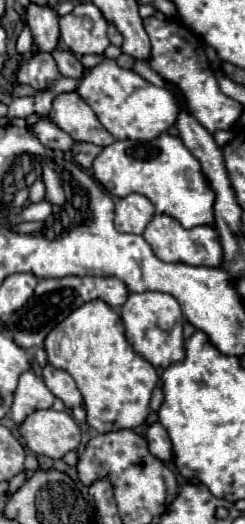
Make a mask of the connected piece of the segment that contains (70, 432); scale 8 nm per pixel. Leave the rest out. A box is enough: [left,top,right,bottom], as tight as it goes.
[21,410,81,458]

